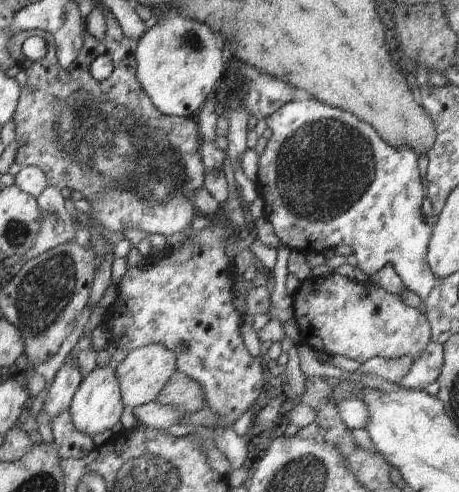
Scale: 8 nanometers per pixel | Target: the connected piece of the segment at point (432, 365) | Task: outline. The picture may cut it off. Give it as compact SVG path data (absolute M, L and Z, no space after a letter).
M430 340L422 354L414 360L407 375L398 383L406 389L424 390L437 381L443 367L443 345Z

